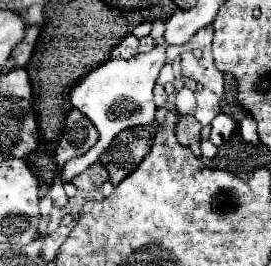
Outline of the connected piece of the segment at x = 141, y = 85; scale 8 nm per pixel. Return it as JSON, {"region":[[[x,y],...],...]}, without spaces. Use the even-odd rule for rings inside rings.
{"region":[[[157,45],[153,51],[143,53],[129,61],[109,59],[107,63],[103,63],[101,67],[85,75],[85,79],[81,79],[77,87],[73,87],[73,91],[69,93],[69,103],[91,119],[91,123],[97,127],[101,137],[97,145],[89,149],[83,157],[73,158],[65,164],[62,169],[62,178],[65,182],[70,182],[73,177],[81,174],[81,171],[85,171],[91,163],[95,163],[119,131],[133,129],[133,127],[147,127],[155,123],[157,107],[153,103],[153,87],[165,63],[167,63],[167,47]]]}

